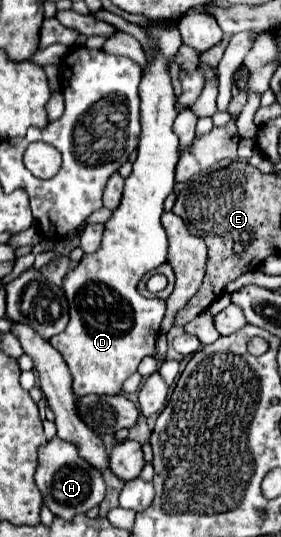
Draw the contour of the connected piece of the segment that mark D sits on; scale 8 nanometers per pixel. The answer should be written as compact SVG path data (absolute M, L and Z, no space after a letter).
M175 16L175 18L169 18L169 20L155 20L155 24L145 26L145 30L147 30L149 38L155 42L155 56L153 56L153 60L147 62L147 66L143 68L143 78L141 78L141 84L139 84L139 98L141 98L141 138L139 138L139 146L137 146L139 156L137 156L137 160L135 160L135 164L133 164L133 172L131 172L129 178L125 180L125 190L123 190L121 204L117 206L117 210L113 212L113 216L111 216L111 218L107 220L107 224L105 224L105 234L103 234L103 242L101 242L101 246L99 246L99 252L85 254L85 256L81 258L81 262L73 268L73 272L67 272L65 278L63 278L63 290L65 290L65 296L67 296L67 302L69 302L69 324L67 324L67 328L65 328L61 334L57 334L57 336L53 336L53 338L49 340L49 342L61 352L65 364L69 366L71 376L73 376L73 390L75 390L77 396L87 396L87 394L109 394L109 396L113 396L113 394L119 394L123 382L125 382L133 372L137 372L139 362L141 362L145 356L155 356L155 352L157 352L155 340L157 340L157 334L159 334L159 324L161 324L161 320L163 320L163 316L165 316L165 300L147 300L147 298L143 298L143 296L137 292L137 284L139 284L139 280L141 280L149 270L155 270L155 268L161 266L161 264L165 262L165 258L167 258L167 236L165 236L165 230L163 230L159 218L161 218L161 214L163 214L163 202L165 202L165 198L173 192L173 184L175 184L175 180L173 180L173 176L175 176L175 164L177 164L177 160L179 160L179 138L177 138L177 134L173 132L173 120L177 118L179 112L177 112L177 98L175 98L175 94L173 94L171 76L169 76L169 62L171 62L171 60L175 58L175 54L179 52L181 36L179 36L179 30L177 30L177 16Z

